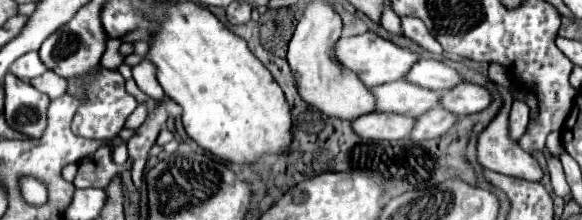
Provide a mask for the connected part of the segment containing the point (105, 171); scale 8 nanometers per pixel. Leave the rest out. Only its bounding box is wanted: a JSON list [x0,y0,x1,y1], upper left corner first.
[73,146,133,189]

